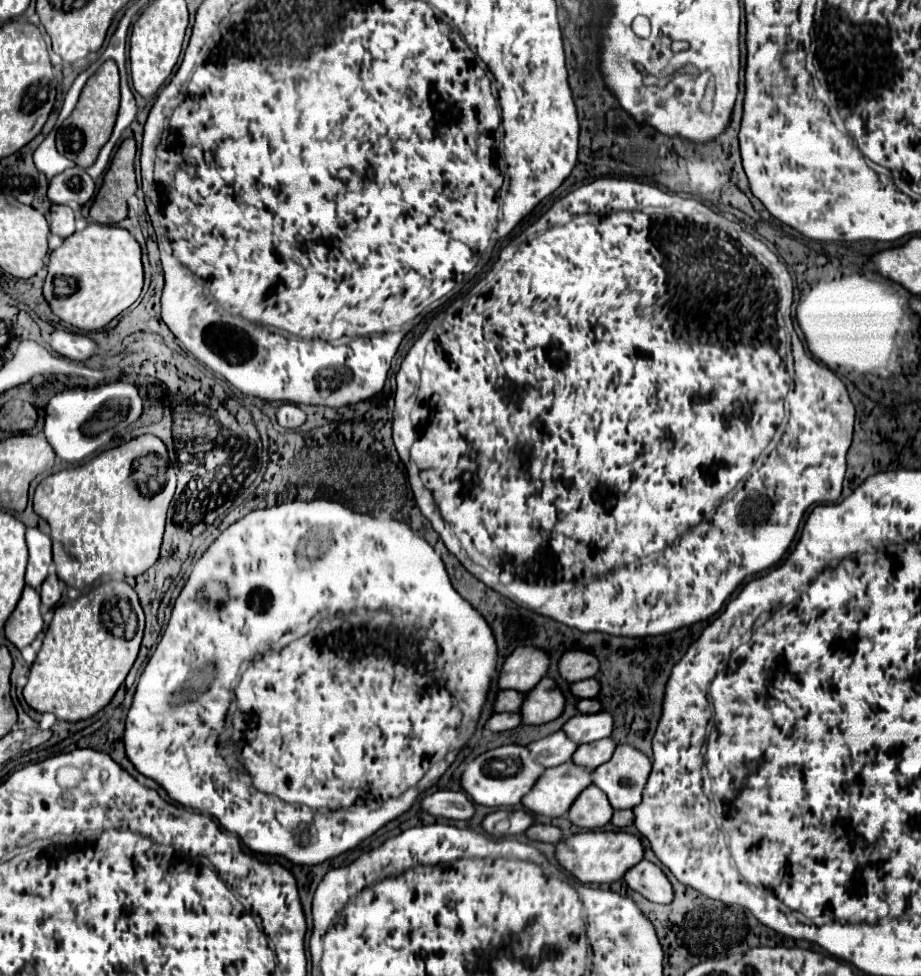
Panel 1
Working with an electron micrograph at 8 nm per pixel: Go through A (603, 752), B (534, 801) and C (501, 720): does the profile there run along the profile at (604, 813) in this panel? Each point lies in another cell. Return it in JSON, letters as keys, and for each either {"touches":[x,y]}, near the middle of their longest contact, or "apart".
{"A":"apart","B":{"touches":[575,799]},"C":"apart"}

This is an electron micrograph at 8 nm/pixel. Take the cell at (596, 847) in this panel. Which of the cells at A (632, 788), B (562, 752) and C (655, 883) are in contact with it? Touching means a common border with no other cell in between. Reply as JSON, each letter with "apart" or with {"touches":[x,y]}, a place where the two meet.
{"A":"apart","B":"apart","C":{"touches":[629,868]}}

